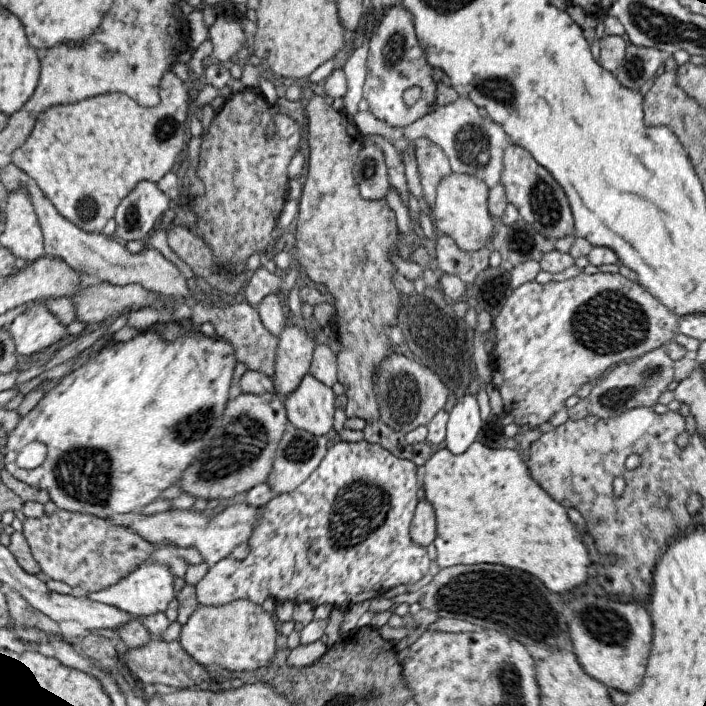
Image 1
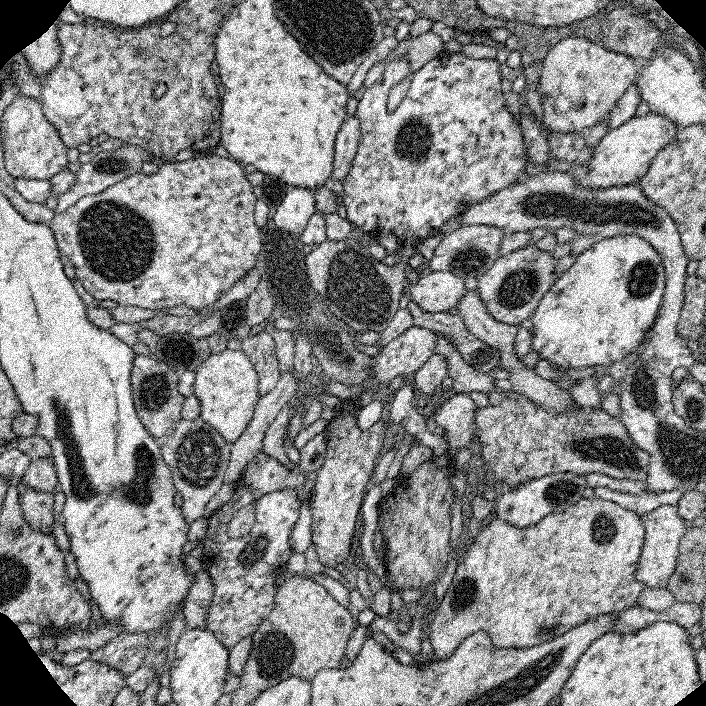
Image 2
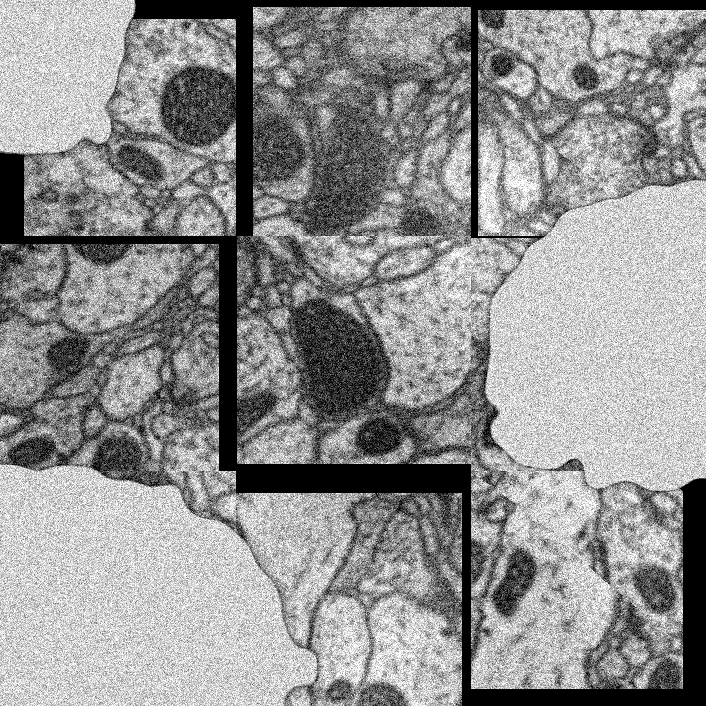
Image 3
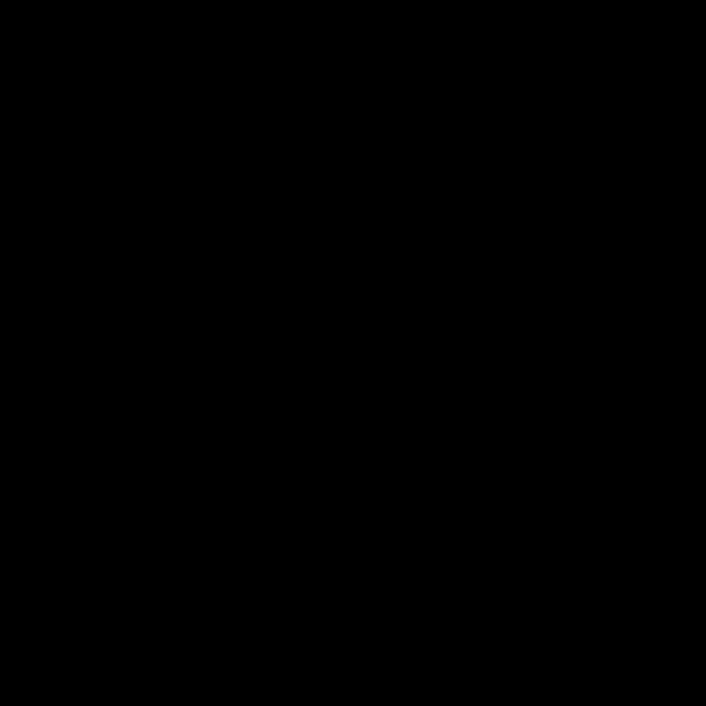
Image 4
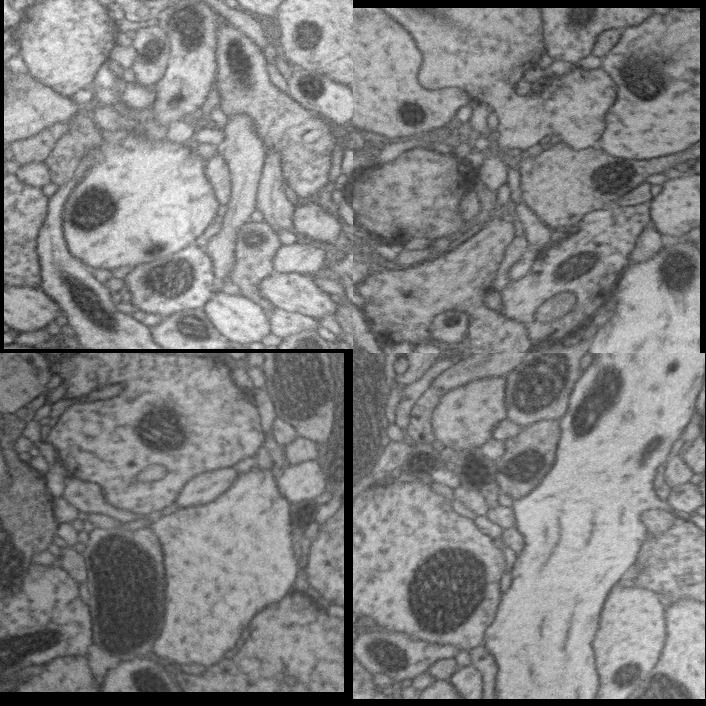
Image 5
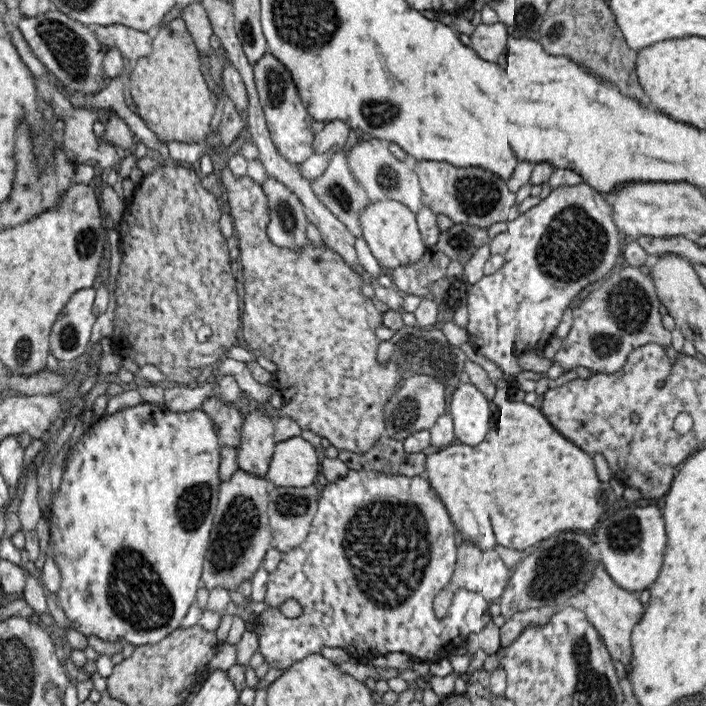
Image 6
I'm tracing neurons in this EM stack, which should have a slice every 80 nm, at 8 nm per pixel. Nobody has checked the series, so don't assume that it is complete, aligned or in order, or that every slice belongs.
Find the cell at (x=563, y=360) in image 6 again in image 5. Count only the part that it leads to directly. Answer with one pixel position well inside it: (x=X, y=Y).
(x=385, y=652)

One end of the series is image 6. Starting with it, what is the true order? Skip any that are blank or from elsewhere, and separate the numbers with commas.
6, 1, 3, 5, 2

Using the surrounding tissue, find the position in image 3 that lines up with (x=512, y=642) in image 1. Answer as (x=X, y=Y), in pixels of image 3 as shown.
(x=301, y=385)

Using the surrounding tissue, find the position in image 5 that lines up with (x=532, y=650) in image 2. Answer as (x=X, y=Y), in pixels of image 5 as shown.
(x=411, y=26)

